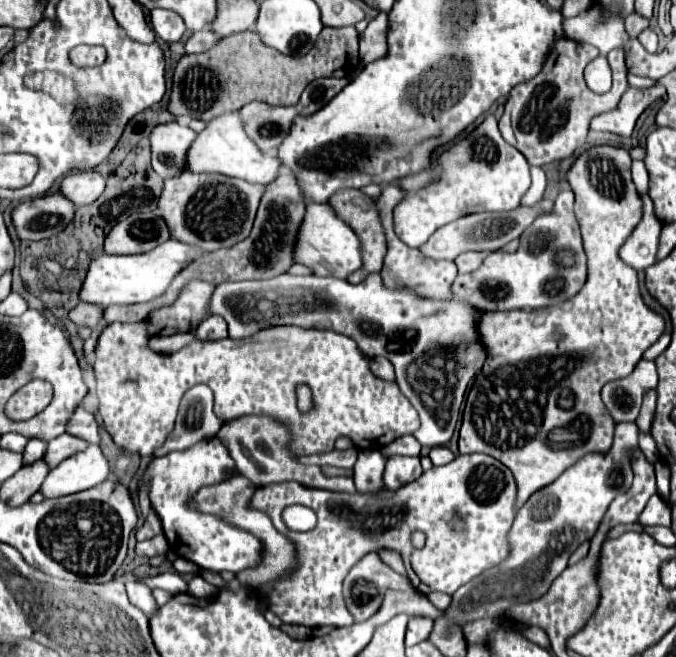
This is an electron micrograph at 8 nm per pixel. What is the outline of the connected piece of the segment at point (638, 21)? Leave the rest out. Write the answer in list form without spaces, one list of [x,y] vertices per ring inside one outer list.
[[[634,11],[634,13],[630,13],[624,21],[626,21],[626,31],[628,31],[628,35],[630,35],[630,37],[636,37],[642,29],[646,29],[646,27],[648,27],[648,19],[646,19],[646,17],[642,17],[642,15],[638,15],[636,11]]]

